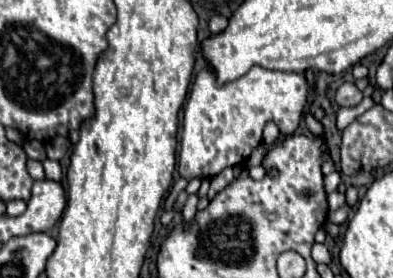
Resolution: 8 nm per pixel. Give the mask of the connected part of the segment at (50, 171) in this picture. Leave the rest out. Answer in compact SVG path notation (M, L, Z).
M47 158L47 160L43 162L43 168L45 168L45 176L47 176L49 180L61 182L61 166L59 166L59 162Z

